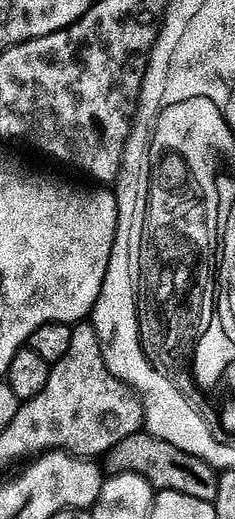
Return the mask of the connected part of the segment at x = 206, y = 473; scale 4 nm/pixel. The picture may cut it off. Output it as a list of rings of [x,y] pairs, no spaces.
[[[142,430],[135,436],[128,436],[121,444],[116,444],[113,451],[108,453],[108,460],[110,473],[122,470],[138,472],[157,492],[182,492],[200,500],[214,501],[217,498],[219,476],[214,465],[208,464],[203,458],[195,458],[195,454],[179,450],[179,446],[171,446],[171,442],[150,436],[148,431]]]

